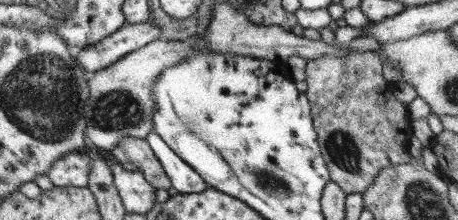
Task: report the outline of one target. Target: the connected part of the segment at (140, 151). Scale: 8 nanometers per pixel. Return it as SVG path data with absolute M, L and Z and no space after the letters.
M124 137L111 150L118 163L131 162L145 176L145 179L156 189L167 190L172 187L171 180L147 139Z

